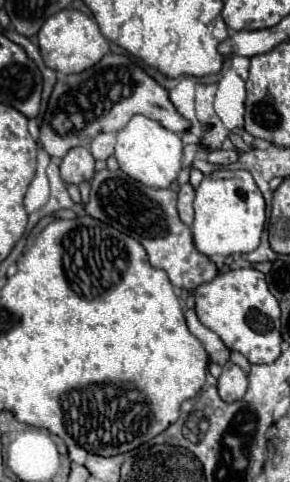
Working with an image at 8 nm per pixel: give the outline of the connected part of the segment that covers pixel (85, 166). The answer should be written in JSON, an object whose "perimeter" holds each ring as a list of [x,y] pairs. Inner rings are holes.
{"perimeter":[[[74,147],[60,161],[60,177],[64,183],[80,185],[82,181],[90,181],[94,175],[94,157],[86,147]]]}

